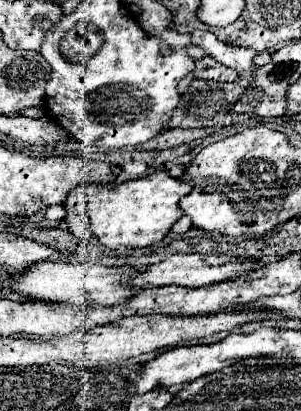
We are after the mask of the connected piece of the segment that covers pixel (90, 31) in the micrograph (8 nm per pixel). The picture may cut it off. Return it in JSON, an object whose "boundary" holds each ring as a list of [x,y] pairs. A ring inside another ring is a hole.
{"boundary":[[[78,23],[72,31],[68,31],[62,39],[62,55],[68,57],[68,61],[84,63],[88,61],[96,49],[100,47],[102,39],[94,25]]]}

